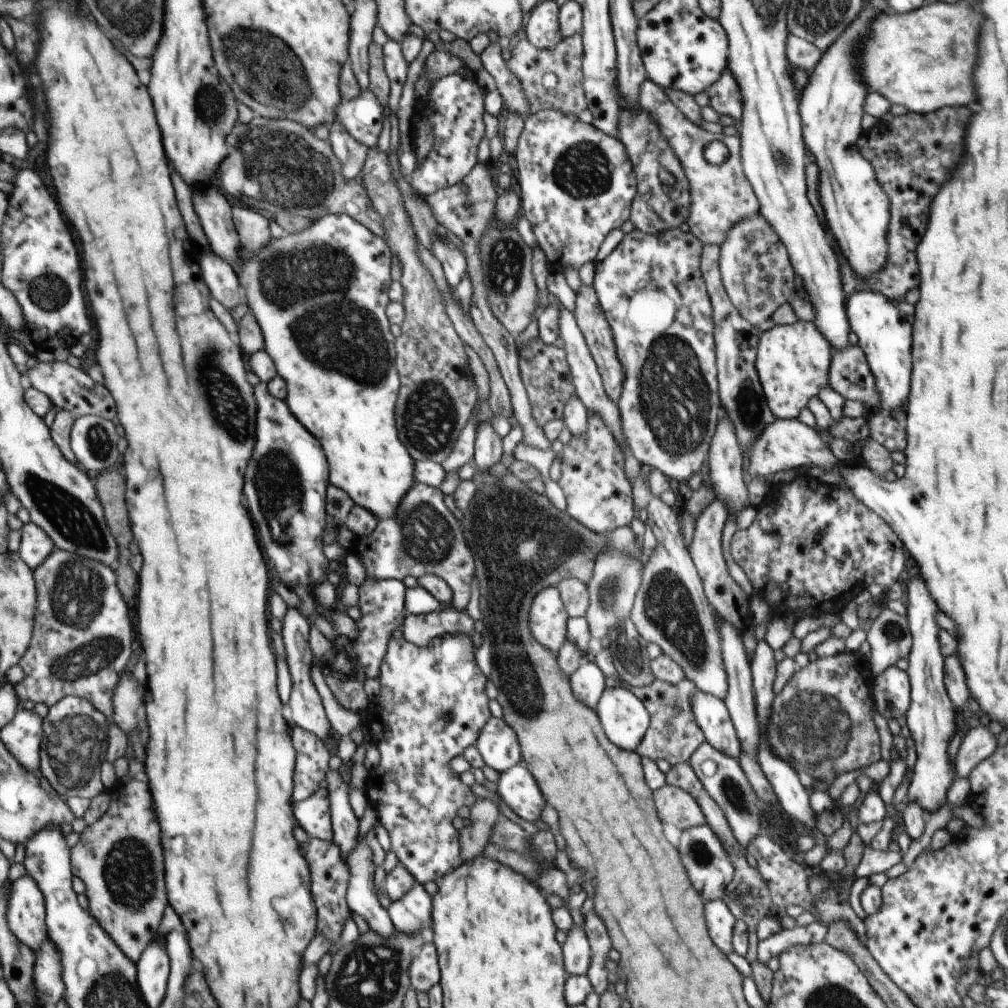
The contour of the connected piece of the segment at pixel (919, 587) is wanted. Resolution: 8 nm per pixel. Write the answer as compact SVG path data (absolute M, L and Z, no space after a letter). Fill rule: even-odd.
M912 576L904 585L908 592L907 619L913 643L907 656L909 667L907 673L911 684L911 703L905 714L905 722L917 750L917 760L914 764L912 780L908 788L908 800L917 803L928 815L936 812L946 804L946 792L957 780L955 764L948 755L948 745L957 731L954 705L948 696L944 684L945 656L942 654L936 623L936 613L939 610L930 596L928 587L921 576Z

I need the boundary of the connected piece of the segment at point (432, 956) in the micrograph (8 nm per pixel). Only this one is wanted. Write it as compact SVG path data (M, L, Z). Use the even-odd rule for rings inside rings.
M426 939L409 966L411 988L418 993L427 993L441 981L440 974L437 948L430 939Z

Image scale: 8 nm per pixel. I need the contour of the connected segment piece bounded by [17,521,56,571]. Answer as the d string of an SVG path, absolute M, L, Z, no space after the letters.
M31 521L22 526L21 532L22 542L17 552L26 562L26 566L35 571L50 556L56 546L50 536Z

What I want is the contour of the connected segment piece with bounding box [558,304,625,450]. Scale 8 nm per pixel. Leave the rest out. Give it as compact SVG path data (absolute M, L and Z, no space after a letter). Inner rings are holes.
M562 304L559 306L558 324L559 336L562 338L562 342L564 342L563 349L566 351L566 358L570 367L575 393L585 404L588 412L596 411L602 417L604 424L606 424L606 426L608 426L608 428L613 432L614 438L619 442L619 445L623 450L625 436L623 435L623 428L617 403L606 394L600 371L598 370L595 360L592 358L584 335L576 322L575 313L570 312L570 310L566 309Z

